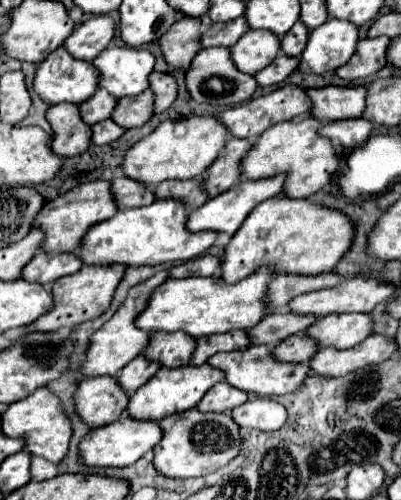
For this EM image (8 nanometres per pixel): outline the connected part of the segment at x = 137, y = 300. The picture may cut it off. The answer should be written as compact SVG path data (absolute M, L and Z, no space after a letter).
M161 270L157 272L155 276L151 276L149 280L133 286L129 290L129 296L127 300L123 302L123 306L115 312L115 316L101 328L97 330L93 336L91 336L91 346L89 346L89 352L87 352L87 358L81 366L81 372L85 378L91 378L91 376L101 376L101 374L109 374L109 376L117 376L119 370L129 364L135 356L139 356L145 348L147 348L147 342L149 342L149 332L143 332L135 326L137 318L141 316L141 312L147 308L147 300L151 298L151 292L161 286L165 280L169 278L169 270Z

